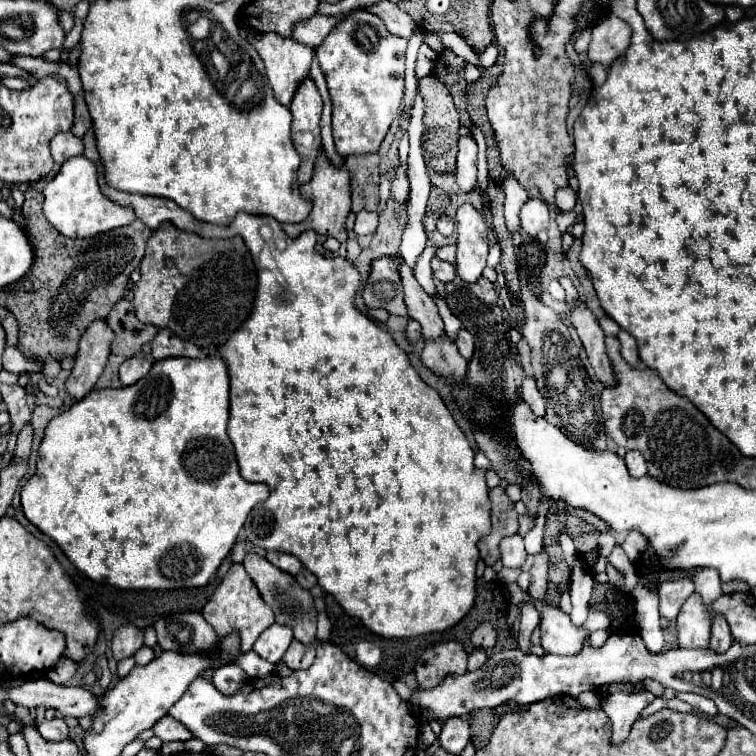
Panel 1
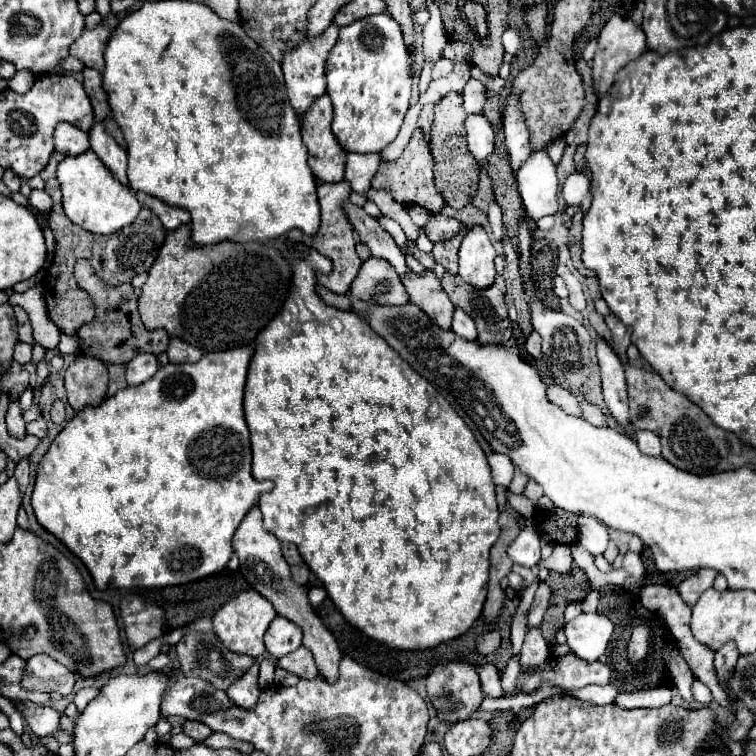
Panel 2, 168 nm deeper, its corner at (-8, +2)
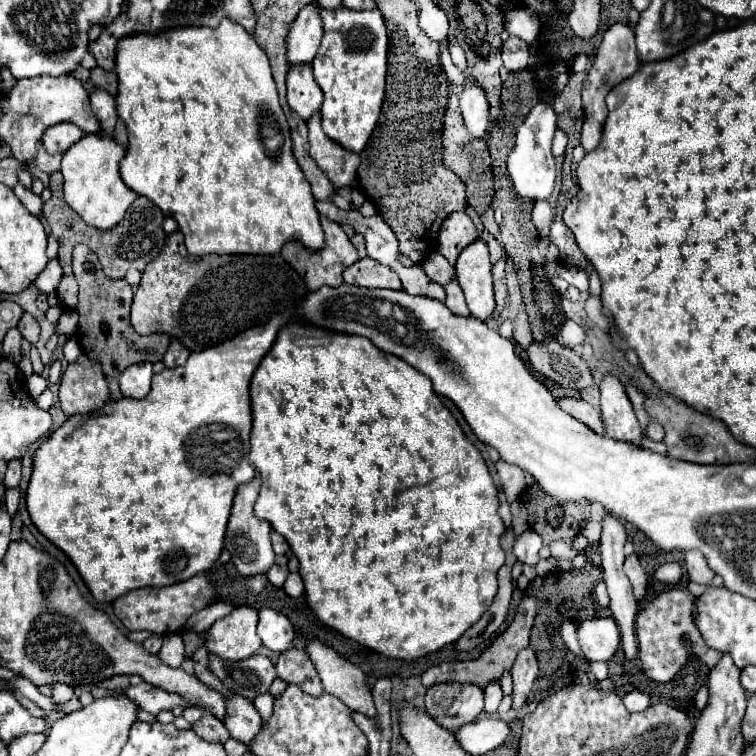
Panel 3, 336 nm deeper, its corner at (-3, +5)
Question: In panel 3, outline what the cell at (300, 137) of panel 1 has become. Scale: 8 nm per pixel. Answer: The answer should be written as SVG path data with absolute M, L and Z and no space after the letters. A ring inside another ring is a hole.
M314 113L314 117L308 121L308 139L310 139L310 157L328 175L330 183L336 189L350 187L356 169L360 165L360 155L330 141L322 133L320 113Z

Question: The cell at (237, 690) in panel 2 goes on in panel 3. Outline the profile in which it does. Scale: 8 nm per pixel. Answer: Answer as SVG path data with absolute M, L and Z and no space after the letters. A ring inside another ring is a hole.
M240 695L226 697L226 705L228 705L228 715L224 719L226 729L230 731L230 735L236 741L250 747L250 743L254 741L254 737L262 729L260 713L256 711L256 707L248 699L244 699Z

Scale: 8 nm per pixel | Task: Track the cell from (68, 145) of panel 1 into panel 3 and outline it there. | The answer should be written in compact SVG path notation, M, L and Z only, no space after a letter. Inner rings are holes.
M58 123L44 131L42 145L48 155L56 155L56 153L66 153L68 147L82 137L84 137L84 131L74 123Z

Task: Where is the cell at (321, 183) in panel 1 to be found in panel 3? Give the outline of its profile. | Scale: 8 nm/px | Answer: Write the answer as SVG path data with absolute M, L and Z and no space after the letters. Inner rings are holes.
M326 217L320 219L322 221L322 227L324 227L324 233L326 233L326 247L322 251L308 251L304 249L302 245L298 243L288 243L284 249L282 249L282 257L292 265L292 269L304 277L304 283L310 291L316 291L320 289L320 285L342 285L342 273L346 267L350 267L352 263L356 263L360 257L358 257L358 251L356 247L350 243L348 235L342 231L342 227L338 223L332 223L332 221L326 221Z

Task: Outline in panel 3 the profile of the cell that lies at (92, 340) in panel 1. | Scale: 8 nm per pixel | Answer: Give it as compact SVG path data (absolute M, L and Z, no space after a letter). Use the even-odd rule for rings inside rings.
M70 363L62 375L58 399L68 417L98 411L110 401L108 381L88 363Z

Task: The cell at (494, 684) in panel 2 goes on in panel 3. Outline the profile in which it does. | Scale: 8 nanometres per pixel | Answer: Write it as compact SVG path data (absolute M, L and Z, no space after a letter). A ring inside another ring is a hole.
M488 685L484 691L484 699L486 699L486 713L496 713L500 701L502 701L502 689L500 685Z

